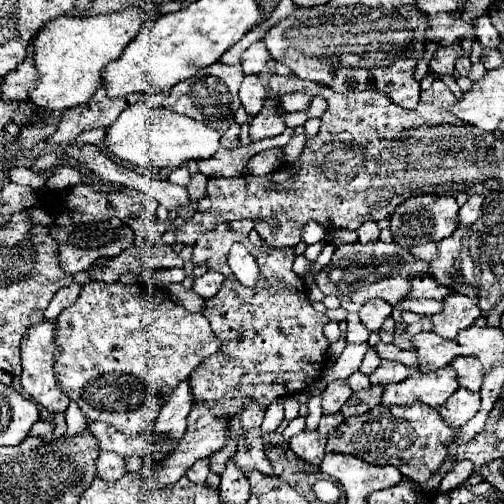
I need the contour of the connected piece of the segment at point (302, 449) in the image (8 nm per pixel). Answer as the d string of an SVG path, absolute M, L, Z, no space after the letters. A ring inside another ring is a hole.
M302 430L290 440L290 448L296 452L296 456L310 462L312 466L320 466L326 454L324 446L326 446L326 438L320 436L318 430Z

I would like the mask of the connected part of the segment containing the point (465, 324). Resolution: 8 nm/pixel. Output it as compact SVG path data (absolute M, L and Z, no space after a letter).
M458 292L448 296L448 304L444 304L444 312L440 316L432 316L434 332L446 340L452 340L460 330L470 328L480 316L478 302L480 296L468 298Z

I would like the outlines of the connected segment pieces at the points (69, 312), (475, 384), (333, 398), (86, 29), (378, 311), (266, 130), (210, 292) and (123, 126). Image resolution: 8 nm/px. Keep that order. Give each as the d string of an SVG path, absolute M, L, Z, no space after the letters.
M120 282L84 284L78 300L70 308L64 308L64 312L58 316L56 342L62 350L54 366L60 390L64 390L70 400L78 402L88 420L108 422L124 434L140 434L150 428L176 384L186 380L200 360L212 356L220 348L220 342L204 314L184 310L180 304L168 298L164 288L150 282L132 286Z
M459 356L450 364L458 374L460 386L470 390L480 390L483 383L484 370L480 361L469 356Z
M332 380L322 396L322 414L338 412L340 406L352 396L348 380Z
M156 4L130 6L122 12L112 12L104 16L60 16L44 24L36 36L36 68L40 80L32 92L32 102L46 110L66 110L88 102L96 90L102 86L104 68L120 58L120 52L144 26L144 20L154 20L160 16Z
M368 300L368 304L364 304L364 308L360 308L360 320L364 322L364 326L374 332L374 330L380 330L382 322L390 316L392 312L392 306L384 300Z
M268 98L264 108L254 116L250 122L250 142L260 142L264 138L274 138L286 130L286 124L282 118L276 116L274 110L274 98Z
M210 270L210 272L206 272L204 276L200 276L200 278L194 280L194 292L196 292L200 298L210 300L212 296L216 296L216 294L220 292L222 284L224 284L224 276L222 276L220 272L212 272L212 270Z
M144 102L134 104L132 108L126 108L118 120L106 130L104 144L122 160L142 166L142 168L166 168L176 170L180 166L186 166L190 160L206 160L216 154L222 134L214 128L196 122L188 116L176 114L166 108L150 108Z

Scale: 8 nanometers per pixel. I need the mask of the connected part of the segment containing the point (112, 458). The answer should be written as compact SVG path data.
M102 450L96 462L96 468L102 480L120 480L126 474L126 460L114 452Z

